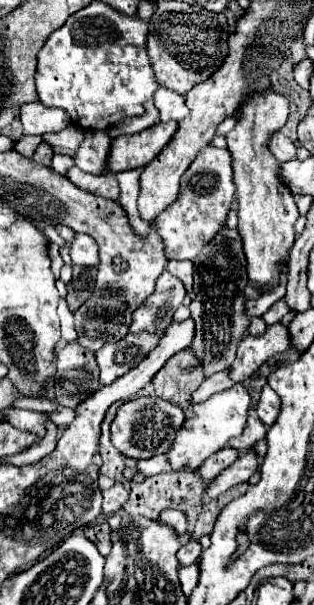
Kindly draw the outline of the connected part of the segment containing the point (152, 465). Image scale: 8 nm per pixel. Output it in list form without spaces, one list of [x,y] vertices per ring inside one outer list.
[[[154,456],[150,460],[138,460],[138,468],[142,468],[142,472],[146,476],[154,476],[158,472],[170,470],[170,462],[168,462],[166,456]]]

